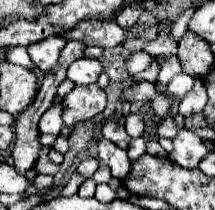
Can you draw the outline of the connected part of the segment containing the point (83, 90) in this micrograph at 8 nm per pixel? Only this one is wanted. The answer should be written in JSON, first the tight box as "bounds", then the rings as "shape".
{"bounds":[62,84,106,126],"shape":[[[98,84],[74,86],[72,92],[62,98],[62,106],[64,124],[74,126],[76,122],[86,122],[104,110],[106,92]]]}

